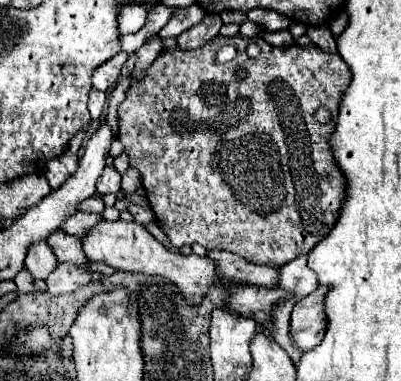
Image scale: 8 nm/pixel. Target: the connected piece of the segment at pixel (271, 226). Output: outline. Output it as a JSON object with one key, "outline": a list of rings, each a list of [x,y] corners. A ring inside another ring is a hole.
{"outline":[[[218,35],[214,41],[206,43],[204,47],[192,49],[192,51],[182,51],[178,47],[162,51],[156,61],[144,71],[142,81],[132,81],[126,99],[118,105],[118,115],[120,115],[120,141],[126,147],[126,153],[130,157],[130,165],[140,171],[142,185],[146,191],[146,199],[156,215],[158,227],[168,235],[170,243],[174,247],[182,245],[194,245],[200,243],[206,249],[224,249],[232,251],[252,263],[262,263],[262,265],[272,265],[272,267],[282,267],[296,259],[298,255],[306,255],[316,243],[320,243],[330,231],[332,225],[338,221],[338,211],[342,207],[344,199],[344,181],[342,173],[338,171],[338,163],[334,163],[334,157],[330,155],[330,131],[334,131],[334,115],[338,115],[338,99],[342,99],[342,91],[346,91],[346,83],[350,83],[350,67],[342,63],[340,55],[330,55],[324,53],[318,47],[300,47],[300,45],[290,45],[290,47],[274,47],[266,43],[262,37],[250,39],[262,47],[258,57],[248,57],[246,47],[248,39],[242,39],[240,35],[236,37],[222,37]],[[222,45],[234,45],[238,55],[228,61],[228,63],[218,63],[216,53]],[[242,67],[246,69],[246,79],[238,79],[234,71]],[[318,107],[326,107],[332,113],[332,121],[328,125],[320,125],[314,119],[314,111]]]}

